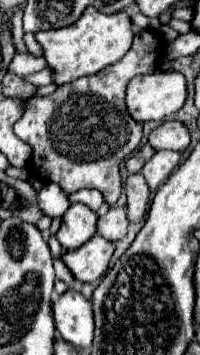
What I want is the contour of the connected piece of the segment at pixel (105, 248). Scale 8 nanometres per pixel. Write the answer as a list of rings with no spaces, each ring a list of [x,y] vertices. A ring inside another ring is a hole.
[[[94,235],[80,249],[64,253],[62,261],[72,271],[74,279],[78,279],[80,283],[92,283],[106,273],[114,249],[114,243],[102,239],[100,235]]]

